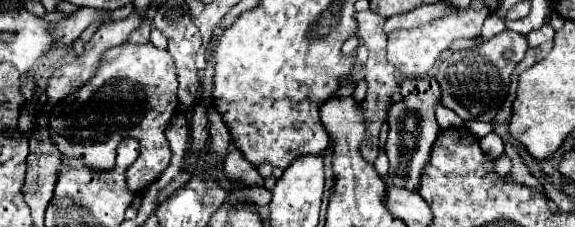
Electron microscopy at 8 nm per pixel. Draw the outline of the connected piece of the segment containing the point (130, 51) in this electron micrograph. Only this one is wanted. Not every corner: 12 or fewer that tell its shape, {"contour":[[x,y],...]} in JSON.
{"contour":[[152,43],[108,49],[50,111],[62,165],[110,171],[134,137],[140,193],[170,163],[176,67]]}

